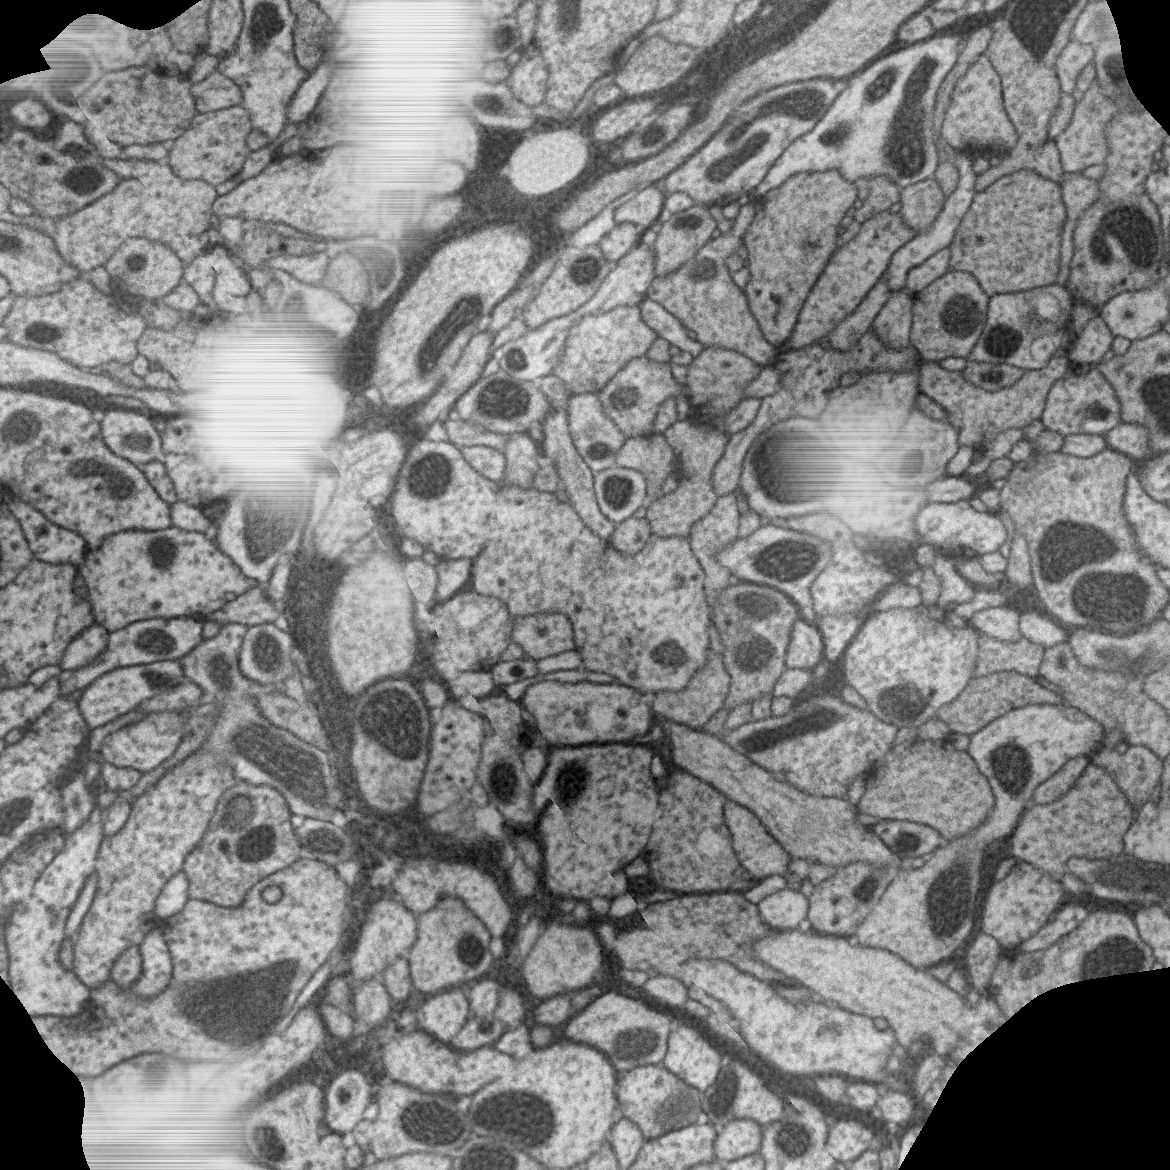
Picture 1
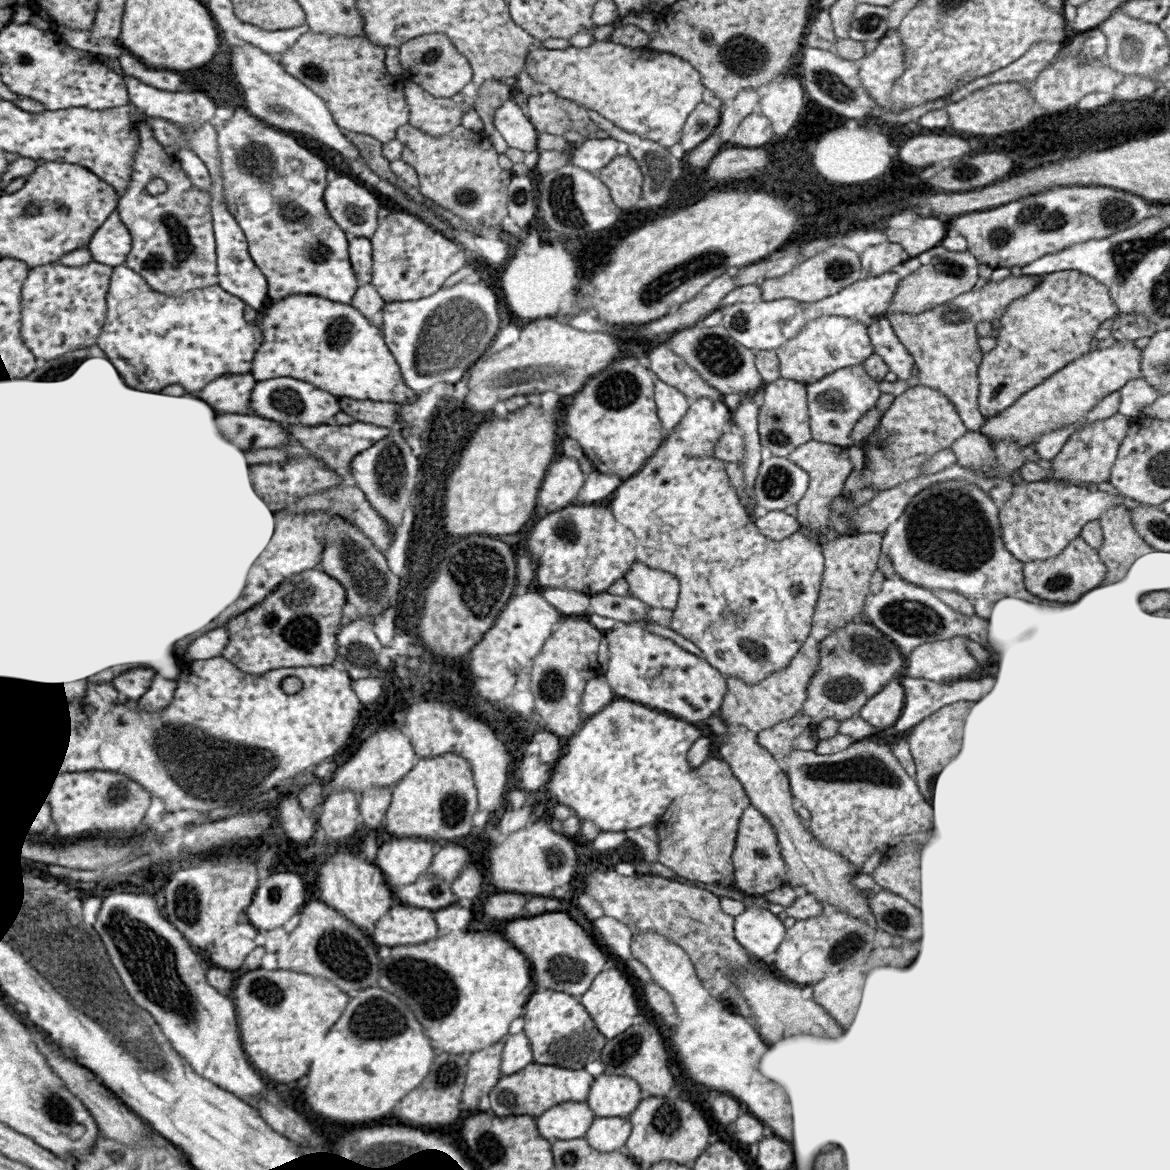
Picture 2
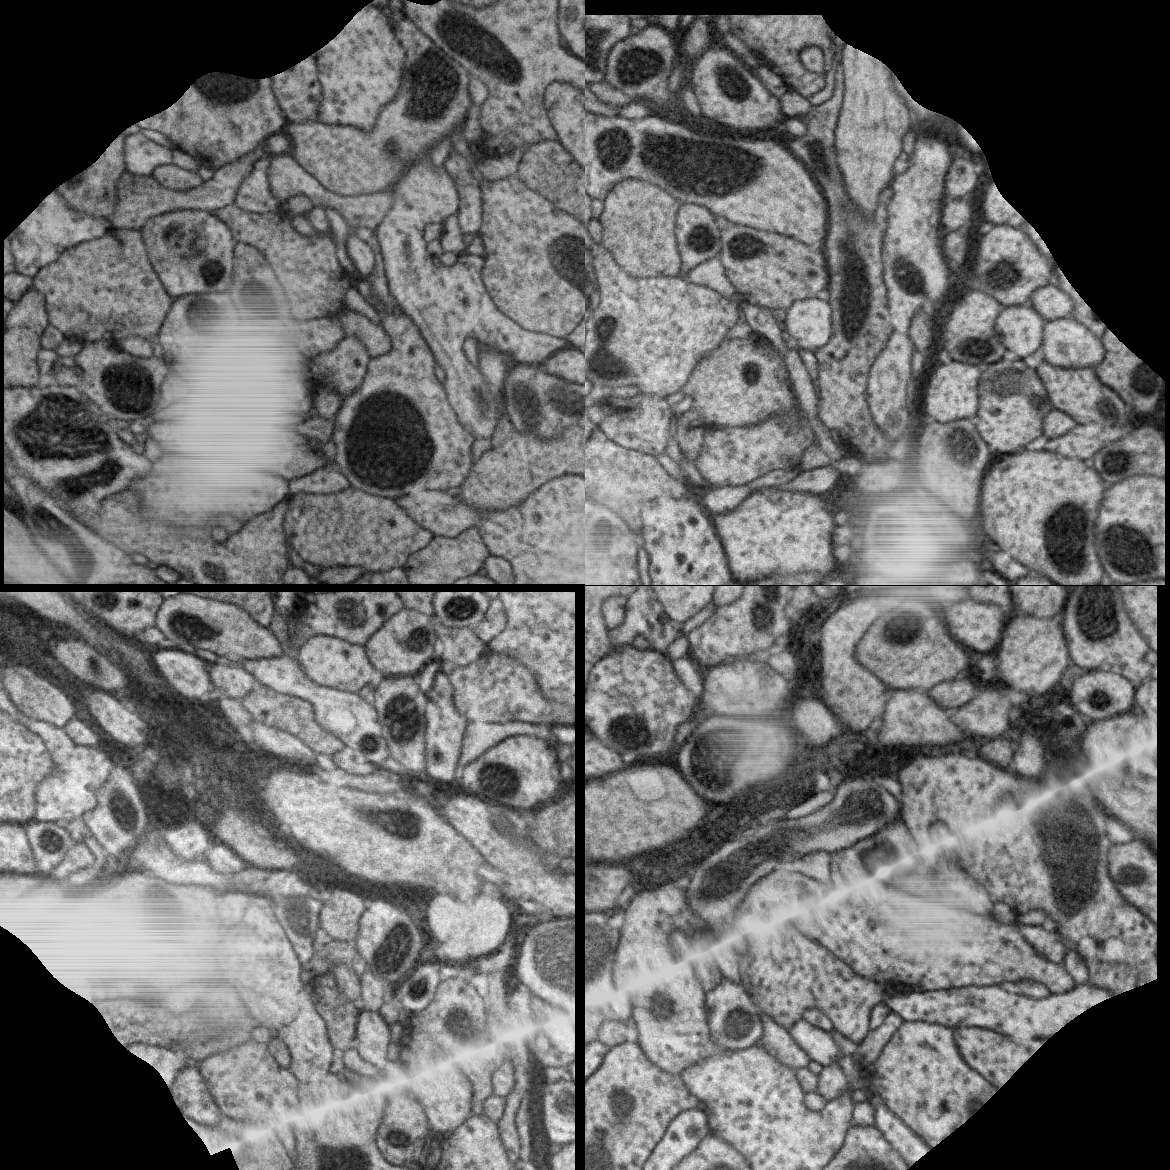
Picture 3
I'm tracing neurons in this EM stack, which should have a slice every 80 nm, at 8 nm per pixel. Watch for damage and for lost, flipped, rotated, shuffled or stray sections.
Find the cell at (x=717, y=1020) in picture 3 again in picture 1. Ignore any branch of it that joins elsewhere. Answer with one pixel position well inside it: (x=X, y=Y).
(x=146, y=641)

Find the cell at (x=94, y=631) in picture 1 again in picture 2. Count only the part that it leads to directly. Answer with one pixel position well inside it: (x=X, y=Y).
(x=232, y=394)

